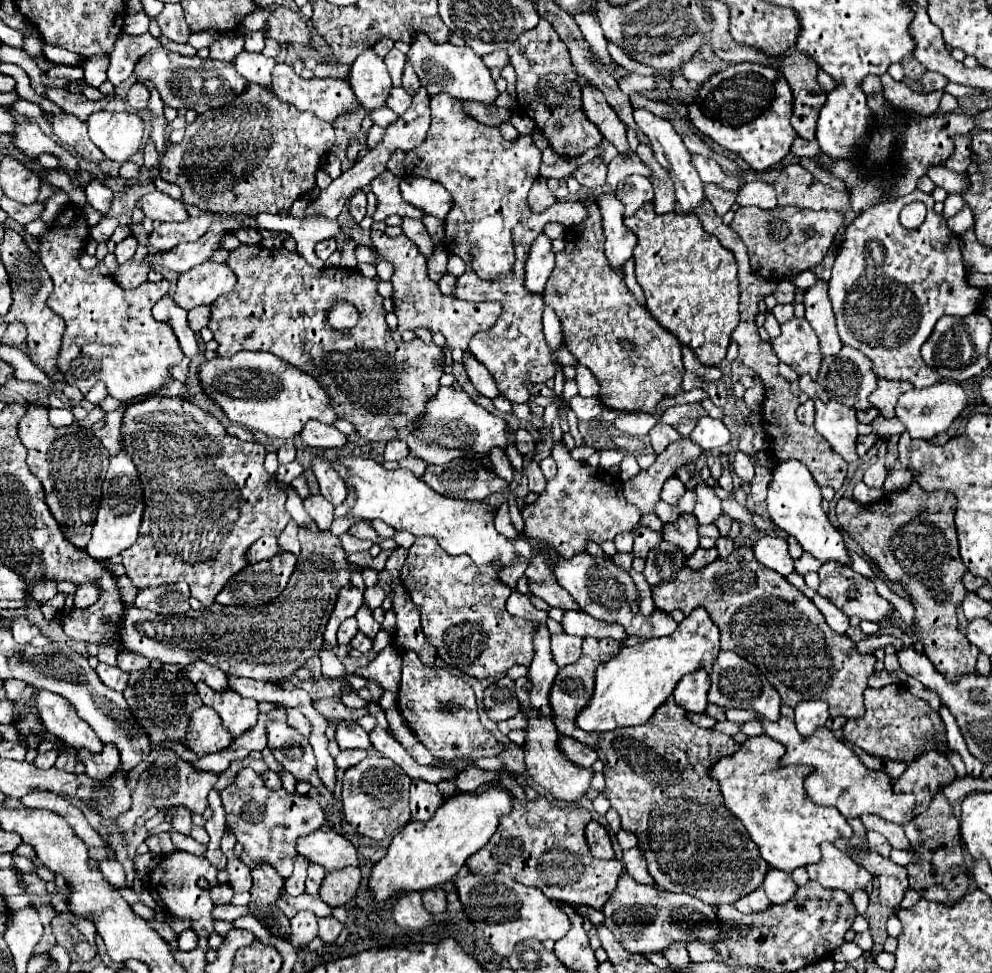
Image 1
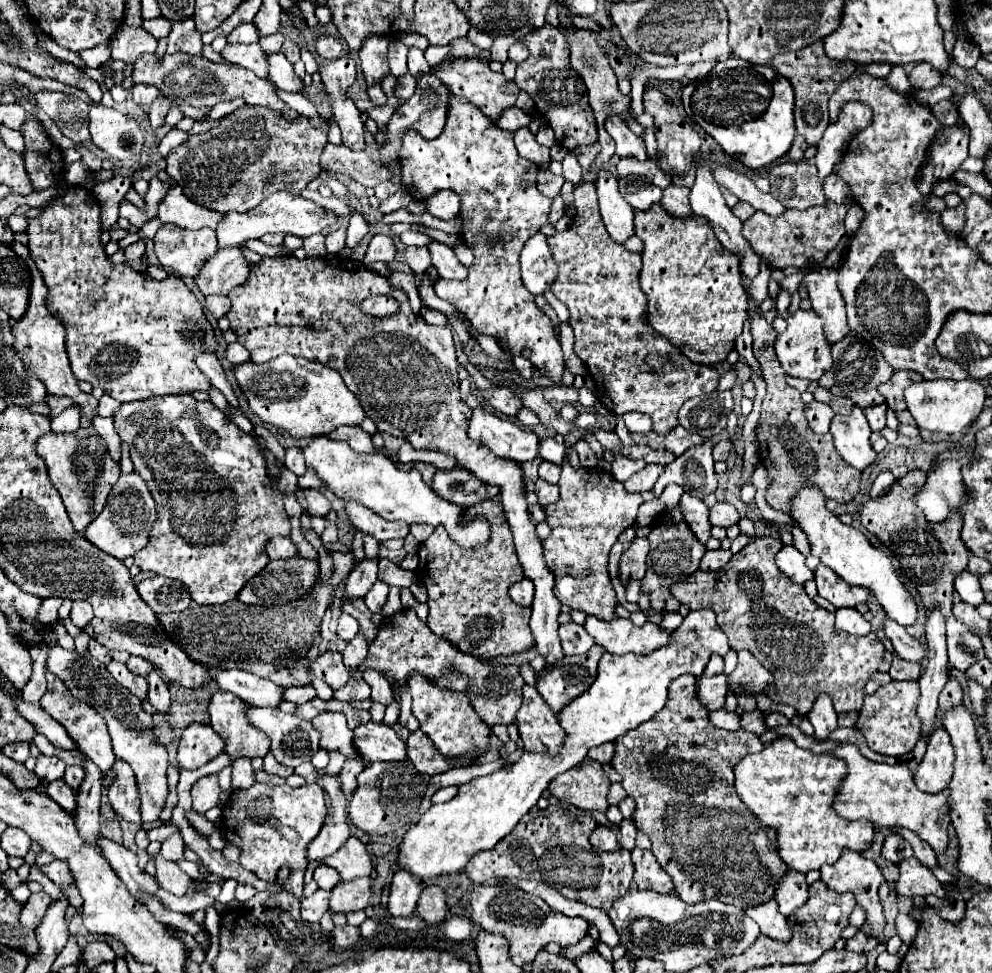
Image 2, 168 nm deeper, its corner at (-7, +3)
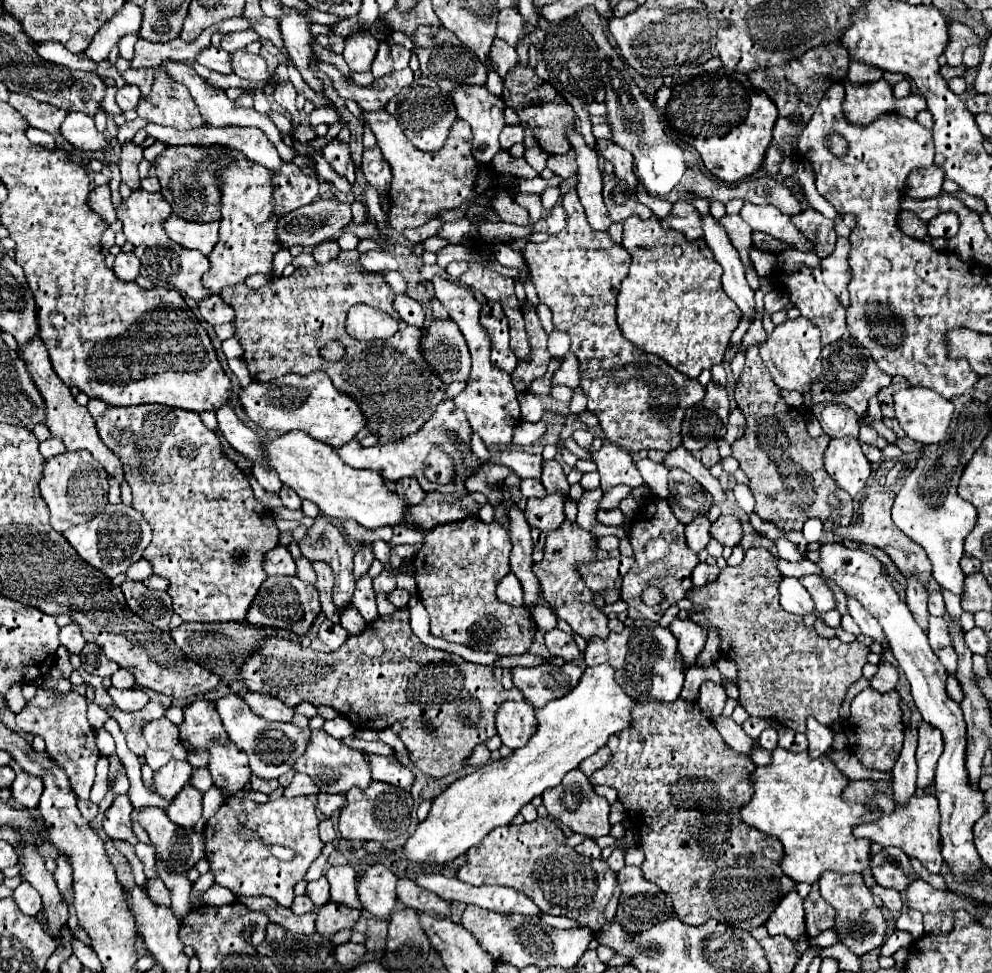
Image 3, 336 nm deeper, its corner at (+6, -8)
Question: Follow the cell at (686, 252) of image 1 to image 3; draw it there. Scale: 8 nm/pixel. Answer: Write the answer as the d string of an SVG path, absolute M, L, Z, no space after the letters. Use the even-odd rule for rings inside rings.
M631 216L623 222L623 248L633 258L629 274L621 282L617 294L617 322L623 336L643 352L661 356L675 370L689 378L697 378L701 370L711 370L711 366L723 362L723 354L741 320L741 314L735 302L731 302L731 298L723 292L721 266L711 258L711 250L703 238L687 240L675 230L665 230L655 216L649 220ZM675 244L681 244L679 250L673 250Z

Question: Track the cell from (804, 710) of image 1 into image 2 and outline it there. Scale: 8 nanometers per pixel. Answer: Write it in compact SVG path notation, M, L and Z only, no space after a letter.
M820 695L820 699L816 699L812 713L808 713L810 723L814 725L814 737L818 741L826 741L830 737L830 733L838 727L838 715L832 707L832 699L828 699L828 695Z

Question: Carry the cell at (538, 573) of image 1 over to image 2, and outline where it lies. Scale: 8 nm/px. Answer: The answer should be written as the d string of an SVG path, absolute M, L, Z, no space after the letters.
M568 459L564 461L558 487L560 501L546 507L546 523L550 525L552 535L542 543L546 565L552 567L556 577L554 593L562 605L612 621L616 617L614 609L618 599L608 577L608 553L618 535L634 525L642 495L624 491L624 485L610 473L598 469L572 469Z

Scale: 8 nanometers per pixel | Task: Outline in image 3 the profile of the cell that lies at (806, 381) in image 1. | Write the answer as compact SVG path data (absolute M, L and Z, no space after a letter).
M813 404L811 406L813 416L819 420L825 434L831 438L843 438L843 436L857 436L859 424L857 414L843 404Z

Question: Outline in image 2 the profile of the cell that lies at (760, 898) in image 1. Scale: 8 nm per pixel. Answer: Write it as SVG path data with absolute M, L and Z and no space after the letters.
M772 899L772 903L766 903L762 907L748 909L746 915L752 917L758 923L758 927L764 935L768 935L772 939L780 939L780 941L790 941L792 931L788 927L786 917L778 913L778 907L776 907L774 899Z

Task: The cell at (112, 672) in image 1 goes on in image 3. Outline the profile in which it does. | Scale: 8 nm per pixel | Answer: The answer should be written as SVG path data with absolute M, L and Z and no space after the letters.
M109 686L107 688L109 696L115 700L115 704L125 710L125 712L133 712L133 710L141 710L147 702L149 702L149 696L145 694L143 688L129 688L129 690L119 690L115 686Z

